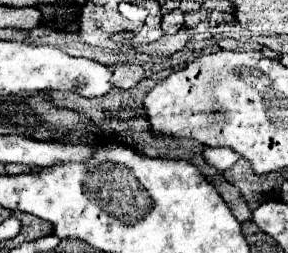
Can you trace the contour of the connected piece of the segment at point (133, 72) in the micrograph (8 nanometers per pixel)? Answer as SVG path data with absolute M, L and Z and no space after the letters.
M125 64L125 66L117 66L113 70L113 86L119 86L119 88L131 88L135 86L139 80L143 78L143 68L141 66L131 66L131 64Z

